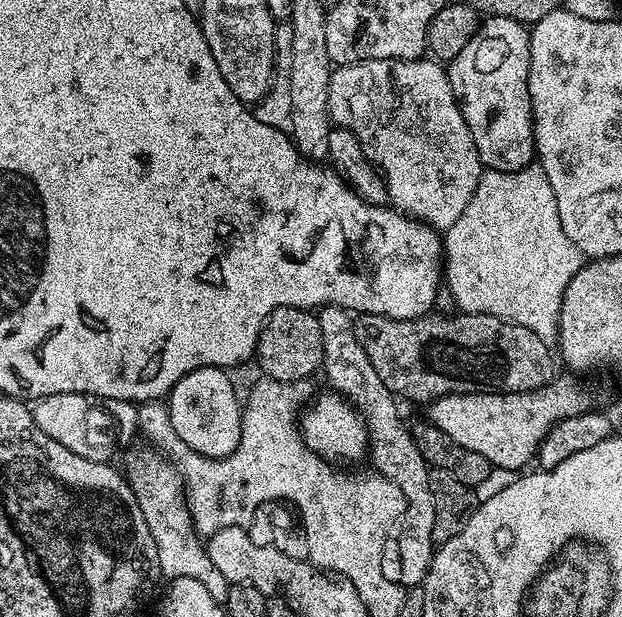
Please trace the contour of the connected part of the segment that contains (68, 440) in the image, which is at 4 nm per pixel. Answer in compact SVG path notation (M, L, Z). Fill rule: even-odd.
M60 392L41 397L32 405L31 411L39 430L43 430L47 438L55 438L59 446L67 446L67 450L95 462L109 462L114 459L113 451L119 448L118 430L104 403L81 392Z

